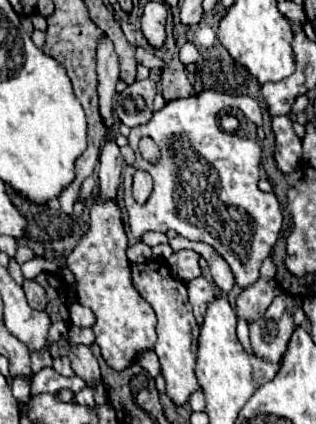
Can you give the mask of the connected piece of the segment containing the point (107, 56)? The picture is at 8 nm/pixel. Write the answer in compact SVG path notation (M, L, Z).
M107 36L99 38L97 46L97 76L99 76L99 108L105 120L105 126L111 128L113 112L111 102L115 96L115 84L119 80L119 58L115 54L113 42Z

